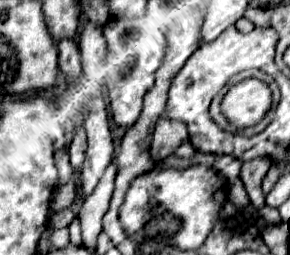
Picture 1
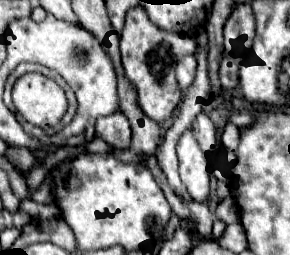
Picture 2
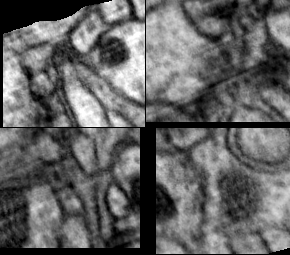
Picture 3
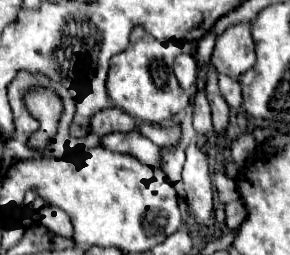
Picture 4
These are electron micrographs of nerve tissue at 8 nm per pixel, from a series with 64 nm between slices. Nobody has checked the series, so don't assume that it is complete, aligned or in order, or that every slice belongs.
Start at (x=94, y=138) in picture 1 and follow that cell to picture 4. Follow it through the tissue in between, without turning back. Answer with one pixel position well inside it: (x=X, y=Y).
(x=196, y=177)

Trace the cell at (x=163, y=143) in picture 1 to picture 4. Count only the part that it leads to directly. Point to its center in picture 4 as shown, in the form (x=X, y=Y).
(x=112, y=119)

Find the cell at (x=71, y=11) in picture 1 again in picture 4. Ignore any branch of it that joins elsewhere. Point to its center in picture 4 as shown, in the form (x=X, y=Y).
(x=234, y=54)

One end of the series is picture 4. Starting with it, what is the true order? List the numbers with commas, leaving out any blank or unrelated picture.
4, 3, 2, 1

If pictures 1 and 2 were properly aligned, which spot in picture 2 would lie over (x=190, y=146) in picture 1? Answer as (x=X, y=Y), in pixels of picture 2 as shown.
(x=93, y=141)

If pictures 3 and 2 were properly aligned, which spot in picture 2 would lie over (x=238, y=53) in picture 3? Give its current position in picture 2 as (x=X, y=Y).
(x=33, y=181)

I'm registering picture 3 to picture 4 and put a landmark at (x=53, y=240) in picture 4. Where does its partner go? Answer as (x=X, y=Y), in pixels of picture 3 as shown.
(x=203, y=2)

